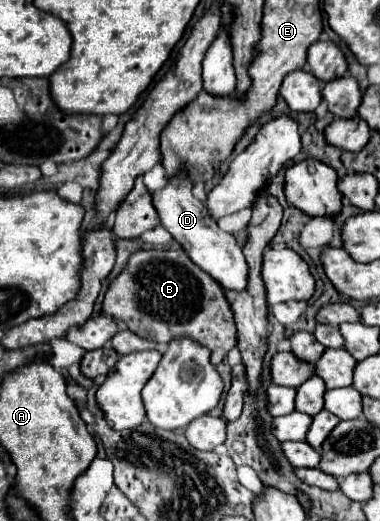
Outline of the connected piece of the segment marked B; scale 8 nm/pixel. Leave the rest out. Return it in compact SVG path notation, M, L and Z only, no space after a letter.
M182 249L134 253L126 269L112 281L104 297L104 311L122 319L130 331L162 345L174 337L190 337L212 351L212 365L218 365L238 343L234 313L222 287L200 271Z

